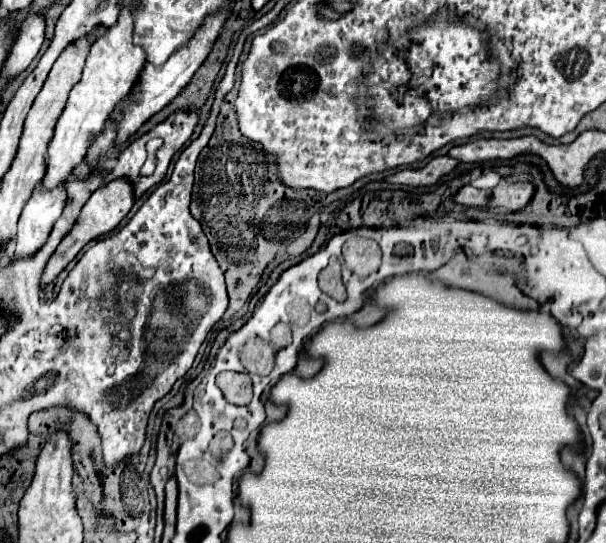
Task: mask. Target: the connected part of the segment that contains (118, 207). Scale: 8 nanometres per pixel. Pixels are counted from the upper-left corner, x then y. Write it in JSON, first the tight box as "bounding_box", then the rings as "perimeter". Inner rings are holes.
{"bounding_box":[41,178,135,284],"perimeter":[[[115,178],[111,182],[107,182],[107,186],[99,186],[91,198],[87,200],[87,204],[81,208],[81,214],[79,214],[79,220],[75,222],[75,226],[71,228],[71,232],[61,240],[61,244],[57,246],[57,250],[53,252],[53,256],[49,258],[47,266],[45,266],[45,272],[41,276],[41,284],[49,284],[53,278],[57,278],[61,274],[61,270],[79,254],[79,250],[89,244],[91,240],[95,240],[97,236],[103,236],[107,232],[111,232],[115,226],[119,226],[119,222],[127,216],[127,212],[131,210],[135,202],[135,192],[133,192],[133,184],[129,182],[129,178]]]}

